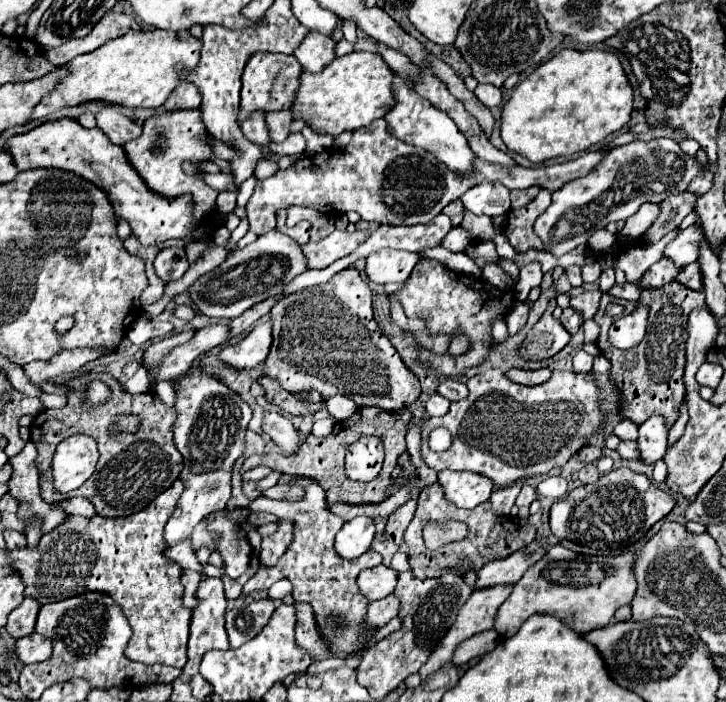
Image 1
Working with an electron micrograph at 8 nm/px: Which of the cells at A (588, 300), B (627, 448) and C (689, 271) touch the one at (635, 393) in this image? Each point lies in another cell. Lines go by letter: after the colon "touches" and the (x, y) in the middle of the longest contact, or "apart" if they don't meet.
A: touches (598, 306)
B: apart
C: touches (688, 287)

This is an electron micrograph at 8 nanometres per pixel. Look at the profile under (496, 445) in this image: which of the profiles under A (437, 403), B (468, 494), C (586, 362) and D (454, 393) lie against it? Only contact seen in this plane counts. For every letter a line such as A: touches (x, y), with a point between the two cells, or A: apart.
A: touches (444, 414)
B: touches (470, 471)
C: touches (579, 371)
D: touches (463, 397)

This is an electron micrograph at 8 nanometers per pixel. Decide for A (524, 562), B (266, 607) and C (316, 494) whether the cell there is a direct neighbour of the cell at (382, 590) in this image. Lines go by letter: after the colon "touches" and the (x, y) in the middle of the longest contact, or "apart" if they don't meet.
A: apart
B: apart
C: touches (358, 576)

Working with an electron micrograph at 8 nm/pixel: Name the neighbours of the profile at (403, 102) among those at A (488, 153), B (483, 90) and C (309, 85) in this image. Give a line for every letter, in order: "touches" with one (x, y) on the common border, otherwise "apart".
A: touches (470, 148)
B: apart
C: touches (393, 94)

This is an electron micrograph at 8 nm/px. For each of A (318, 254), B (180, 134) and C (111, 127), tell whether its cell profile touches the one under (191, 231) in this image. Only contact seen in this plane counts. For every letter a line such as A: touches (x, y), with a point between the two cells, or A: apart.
A: apart
B: touches (161, 193)
C: touches (108, 136)

